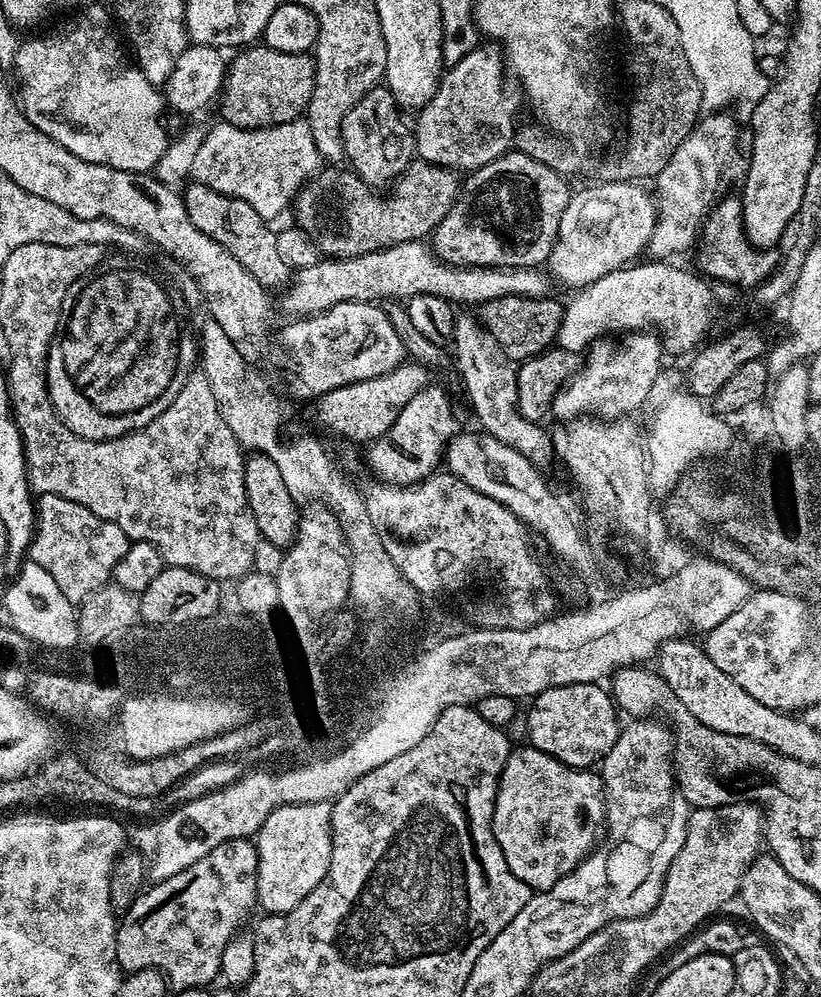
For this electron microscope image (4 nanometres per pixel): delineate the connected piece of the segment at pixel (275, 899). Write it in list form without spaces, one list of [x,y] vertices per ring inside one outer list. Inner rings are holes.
[[[326,800],[306,802],[305,804],[287,804],[275,808],[260,824],[260,830],[254,837],[258,866],[256,867],[256,899],[259,907],[268,914],[283,914],[294,910],[314,886],[323,882],[326,870],[332,861],[332,804]]]

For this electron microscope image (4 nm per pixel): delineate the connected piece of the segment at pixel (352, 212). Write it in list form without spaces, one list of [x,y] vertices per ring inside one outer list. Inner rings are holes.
[[[419,158],[413,159],[406,171],[391,185],[392,193],[384,197],[375,196],[372,193],[375,191],[370,185],[351,170],[345,170],[345,172],[324,170],[297,192],[294,201],[295,223],[312,237],[313,242],[320,247],[325,257],[361,256],[367,252],[377,252],[402,242],[431,237],[442,222],[442,218],[450,214],[450,206],[454,206],[456,195],[460,193],[461,187],[461,177],[453,169],[430,164],[427,160]]]

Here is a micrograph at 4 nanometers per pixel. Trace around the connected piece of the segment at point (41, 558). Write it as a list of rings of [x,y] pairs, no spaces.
[[[61,496],[39,497],[35,514],[36,527],[30,545],[31,560],[38,566],[42,566],[42,570],[46,570],[46,574],[50,574],[54,582],[58,582],[58,590],[66,594],[66,598],[72,605],[83,604],[92,593],[112,580],[112,571],[118,566],[118,560],[122,558],[122,554],[126,554],[128,549],[130,543],[128,536],[122,530],[118,530],[114,522],[106,522],[98,518],[98,514],[86,510],[86,506],[78,502],[70,502]]]

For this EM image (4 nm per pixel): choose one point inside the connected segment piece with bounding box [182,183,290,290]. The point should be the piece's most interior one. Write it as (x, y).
(232, 223)

